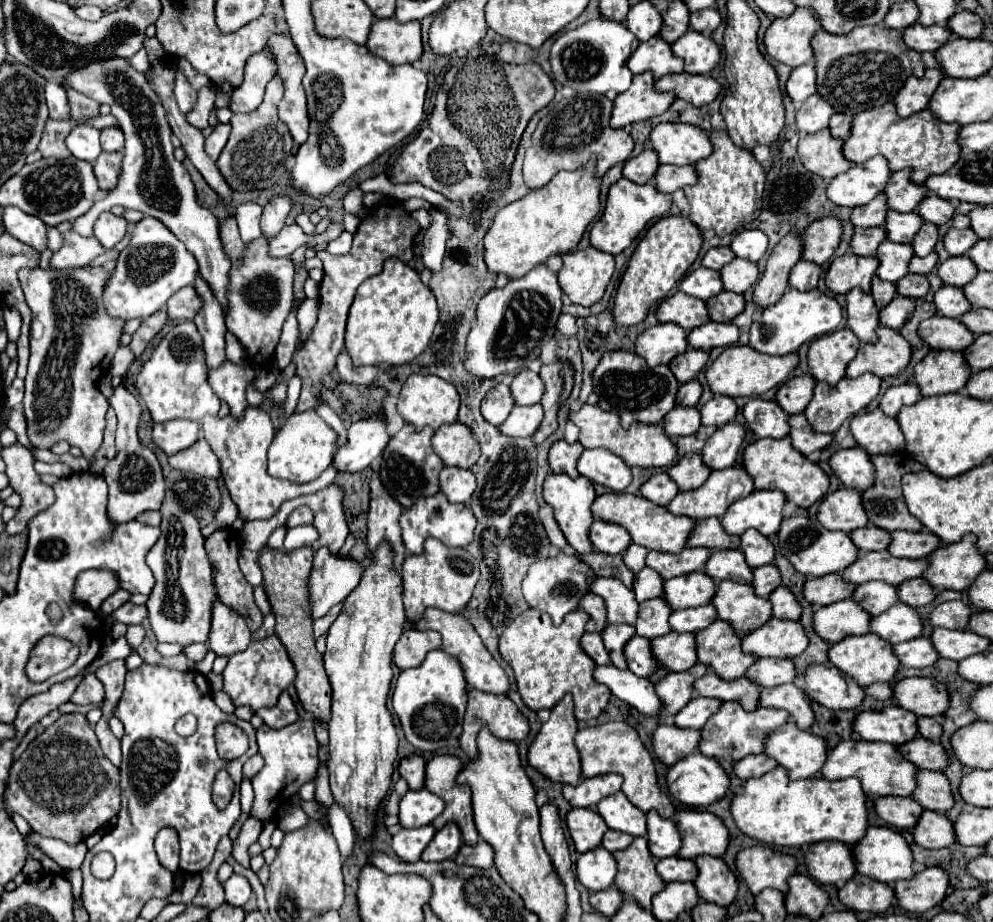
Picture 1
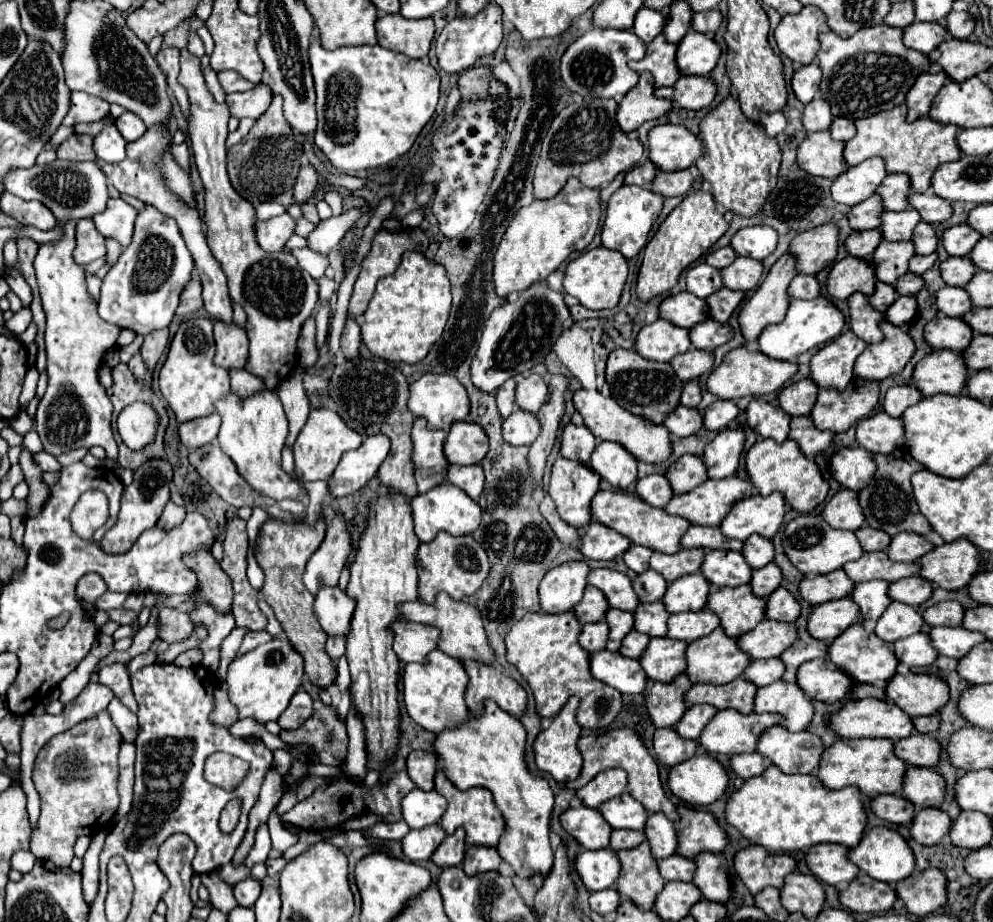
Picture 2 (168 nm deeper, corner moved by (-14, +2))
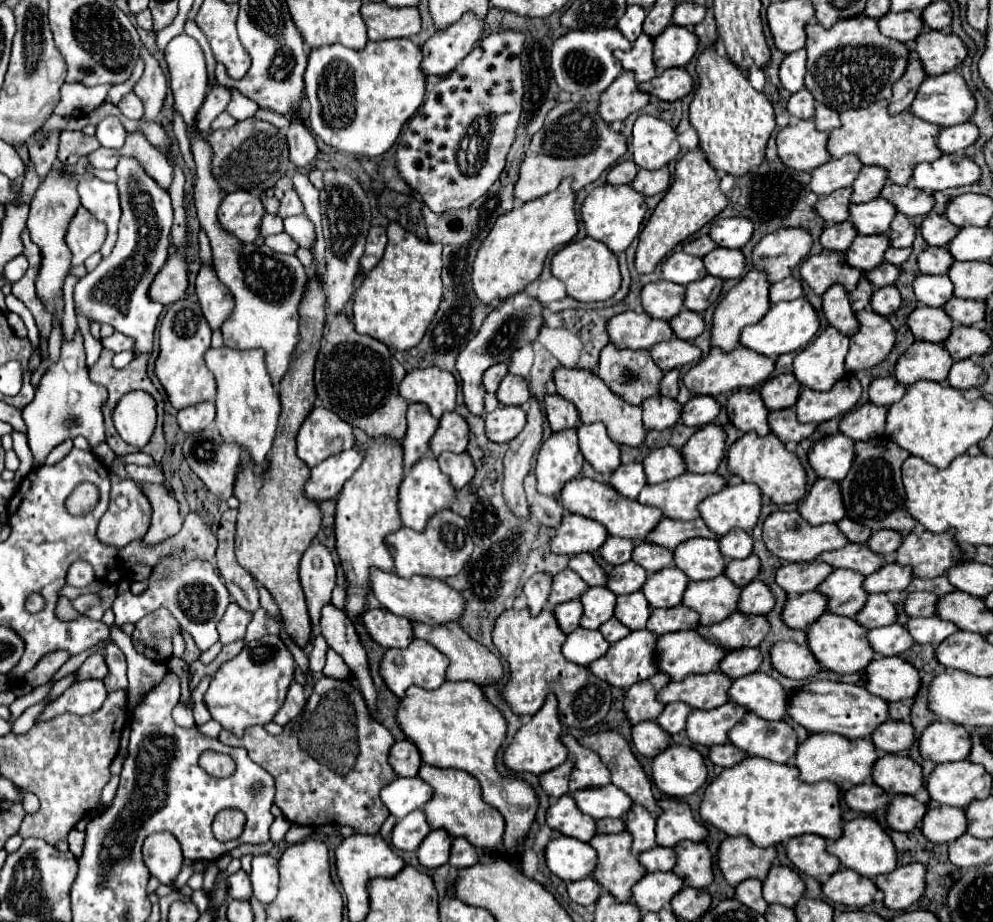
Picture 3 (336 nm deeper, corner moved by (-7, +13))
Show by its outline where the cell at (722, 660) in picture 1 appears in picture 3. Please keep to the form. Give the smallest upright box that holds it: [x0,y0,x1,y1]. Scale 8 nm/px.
[657,630,725,682]

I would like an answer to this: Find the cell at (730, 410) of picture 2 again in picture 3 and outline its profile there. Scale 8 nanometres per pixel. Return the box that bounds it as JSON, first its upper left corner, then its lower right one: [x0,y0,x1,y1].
[681,396,721,426]

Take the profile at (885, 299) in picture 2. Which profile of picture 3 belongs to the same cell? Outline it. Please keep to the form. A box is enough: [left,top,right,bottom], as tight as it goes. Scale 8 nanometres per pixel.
[849,276,873,312]

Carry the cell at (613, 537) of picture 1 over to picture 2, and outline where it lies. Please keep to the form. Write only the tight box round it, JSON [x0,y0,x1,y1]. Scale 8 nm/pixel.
[578,521,630,561]

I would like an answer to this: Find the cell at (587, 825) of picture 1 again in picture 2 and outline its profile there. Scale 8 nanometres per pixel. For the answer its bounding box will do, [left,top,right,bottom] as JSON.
[560,807,612,849]

